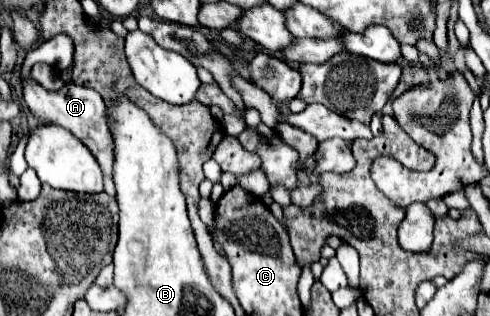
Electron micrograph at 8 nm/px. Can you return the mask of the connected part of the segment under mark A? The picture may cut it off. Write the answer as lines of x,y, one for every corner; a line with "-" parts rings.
33,77
23,79
23,99
27,107
41,119
47,119
49,123
61,125
69,129
87,149
93,153
93,157
99,161
103,173
113,171
113,145
111,145
111,135
107,127
107,115
105,115
105,103
101,95
95,89
89,87
79,87
79,85
65,85
61,91
47,91
41,87

